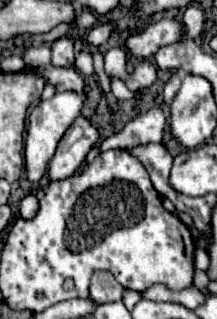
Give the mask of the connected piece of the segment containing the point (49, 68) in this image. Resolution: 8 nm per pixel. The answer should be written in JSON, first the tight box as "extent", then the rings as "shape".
{"extent":[39,65,85,93],"shape":[[[45,65],[45,67],[39,67],[39,71],[47,79],[47,83],[53,83],[57,87],[57,91],[75,91],[75,93],[83,93],[85,91],[83,75],[75,67],[57,69],[53,65]]]}

